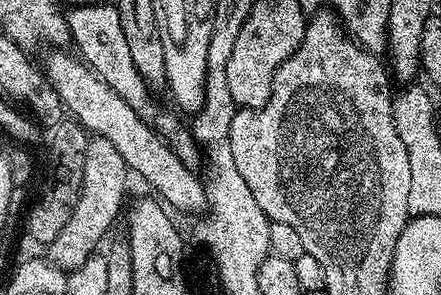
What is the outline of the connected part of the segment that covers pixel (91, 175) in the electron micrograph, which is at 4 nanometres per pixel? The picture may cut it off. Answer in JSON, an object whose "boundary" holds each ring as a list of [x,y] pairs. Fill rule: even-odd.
{"boundary":[[[91,138],[87,145],[78,203],[70,215],[69,223],[62,227],[57,238],[46,247],[47,260],[69,273],[80,269],[97,252],[96,247],[120,213],[127,177],[130,177],[130,171],[117,148],[109,140]]]}

